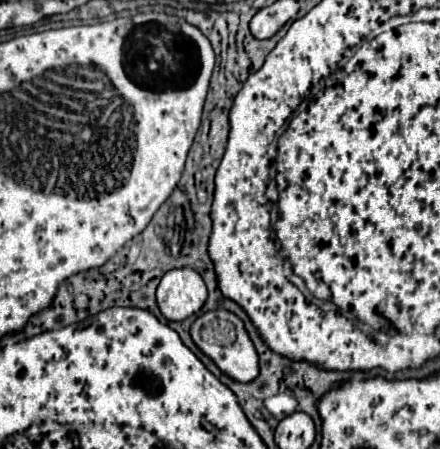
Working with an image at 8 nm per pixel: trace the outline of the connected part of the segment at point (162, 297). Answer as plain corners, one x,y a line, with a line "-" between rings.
176,268
162,276
156,298
166,320
186,320
204,306
208,290
198,272

